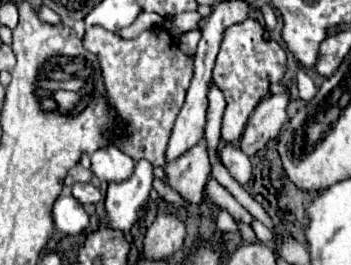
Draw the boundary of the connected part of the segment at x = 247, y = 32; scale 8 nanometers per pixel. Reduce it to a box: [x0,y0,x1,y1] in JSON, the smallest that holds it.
[214,18,288,142]

